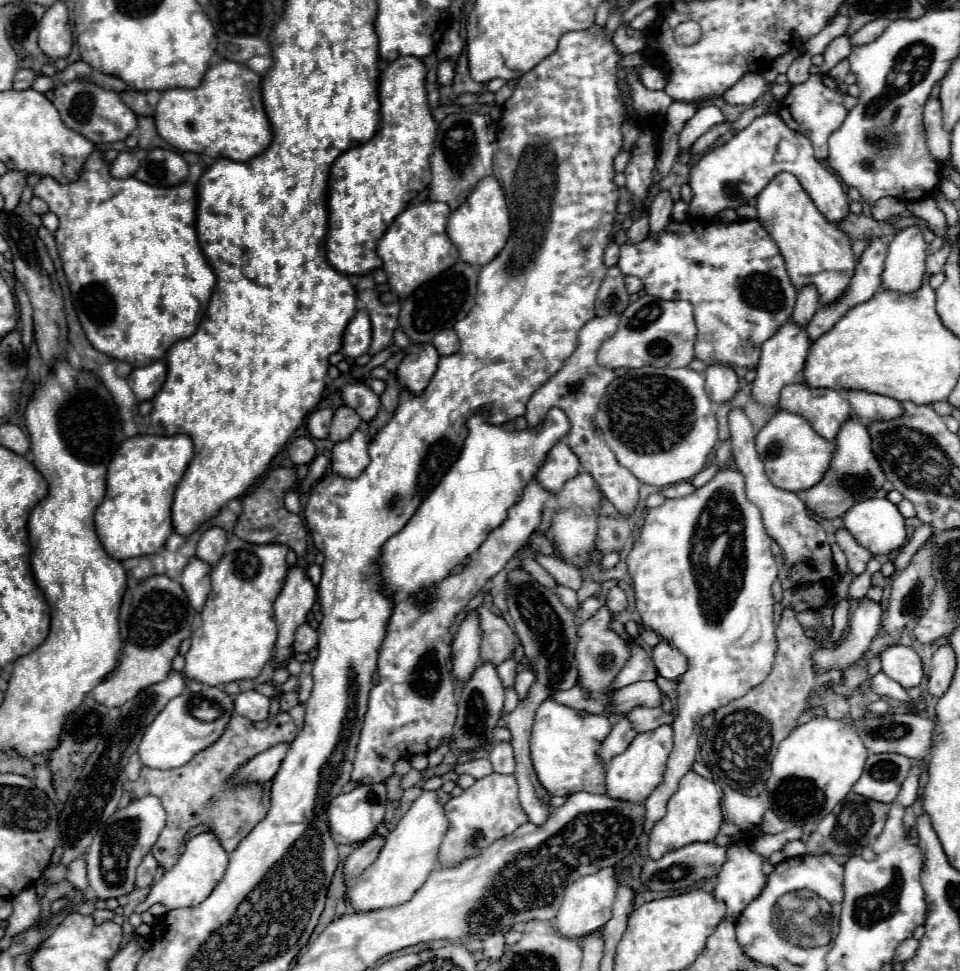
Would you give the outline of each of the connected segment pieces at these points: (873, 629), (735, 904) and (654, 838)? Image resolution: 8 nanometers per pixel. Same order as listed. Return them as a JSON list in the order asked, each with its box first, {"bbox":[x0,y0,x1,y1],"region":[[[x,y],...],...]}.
[{"bbox":[813,599,881,671],"region":[[[859,599],[859,605],[853,613],[849,633],[845,639],[835,645],[833,649],[817,649],[813,651],[813,667],[817,671],[829,671],[829,669],[845,669],[851,663],[855,663],[867,649],[871,639],[875,637],[881,621],[881,605],[871,599]]]},{"bbox":[713,841,767,921],"region":[[[753,841],[729,849],[729,857],[725,859],[725,865],[721,865],[713,891],[715,899],[725,901],[727,919],[735,921],[749,901],[753,901],[765,887],[767,875],[763,873],[763,863],[765,859],[755,853]]]},{"bbox":[647,771,723,859],"region":[[[689,771],[681,781],[679,781],[679,789],[677,793],[669,799],[667,803],[667,813],[661,821],[657,821],[649,833],[649,843],[647,843],[647,853],[651,855],[651,859],[663,857],[665,853],[677,849],[677,847],[685,847],[691,841],[713,841],[715,835],[719,833],[723,815],[719,809],[719,801],[721,801],[721,787],[693,771]]]}]

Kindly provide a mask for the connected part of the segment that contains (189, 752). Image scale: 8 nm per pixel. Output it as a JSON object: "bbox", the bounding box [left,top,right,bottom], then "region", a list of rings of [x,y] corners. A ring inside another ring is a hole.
{"bbox":[141,687,233,769],"region":[[[209,687],[209,693],[183,693],[171,699],[155,717],[155,721],[147,727],[141,739],[141,763],[155,769],[175,769],[189,763],[199,751],[207,749],[221,737],[231,715],[233,697],[227,695],[221,687]]]}

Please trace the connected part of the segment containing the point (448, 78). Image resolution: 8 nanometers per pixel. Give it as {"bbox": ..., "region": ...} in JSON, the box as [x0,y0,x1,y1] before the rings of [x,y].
{"bbox":[437,59,455,85],"region":[[[445,59],[445,61],[439,63],[437,77],[439,77],[439,83],[441,83],[441,85],[449,85],[449,83],[453,81],[453,75],[455,75],[453,67],[455,67],[455,63],[453,63],[451,59]]]}

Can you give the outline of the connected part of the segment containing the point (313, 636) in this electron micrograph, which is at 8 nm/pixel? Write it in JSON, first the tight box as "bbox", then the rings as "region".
{"bbox":[293,623,317,653],"region":[[[303,623],[297,633],[295,633],[295,643],[293,643],[293,651],[295,653],[307,653],[313,647],[317,647],[317,631],[311,629],[307,623]]]}

